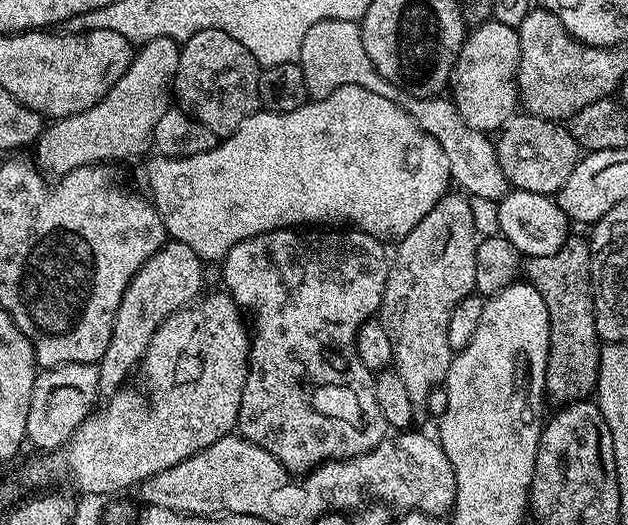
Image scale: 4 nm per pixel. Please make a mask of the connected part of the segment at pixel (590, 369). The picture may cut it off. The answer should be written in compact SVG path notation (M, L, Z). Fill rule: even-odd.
M570 236L550 256L528 258L525 261L523 277L532 286L542 292L542 300L546 300L546 308L550 316L550 348L548 349L548 367L546 368L546 384L544 389L547 397L556 404L585 401L595 391L598 372L600 371L600 351L602 343L596 334L596 313L592 299L592 253L588 247L589 239Z

